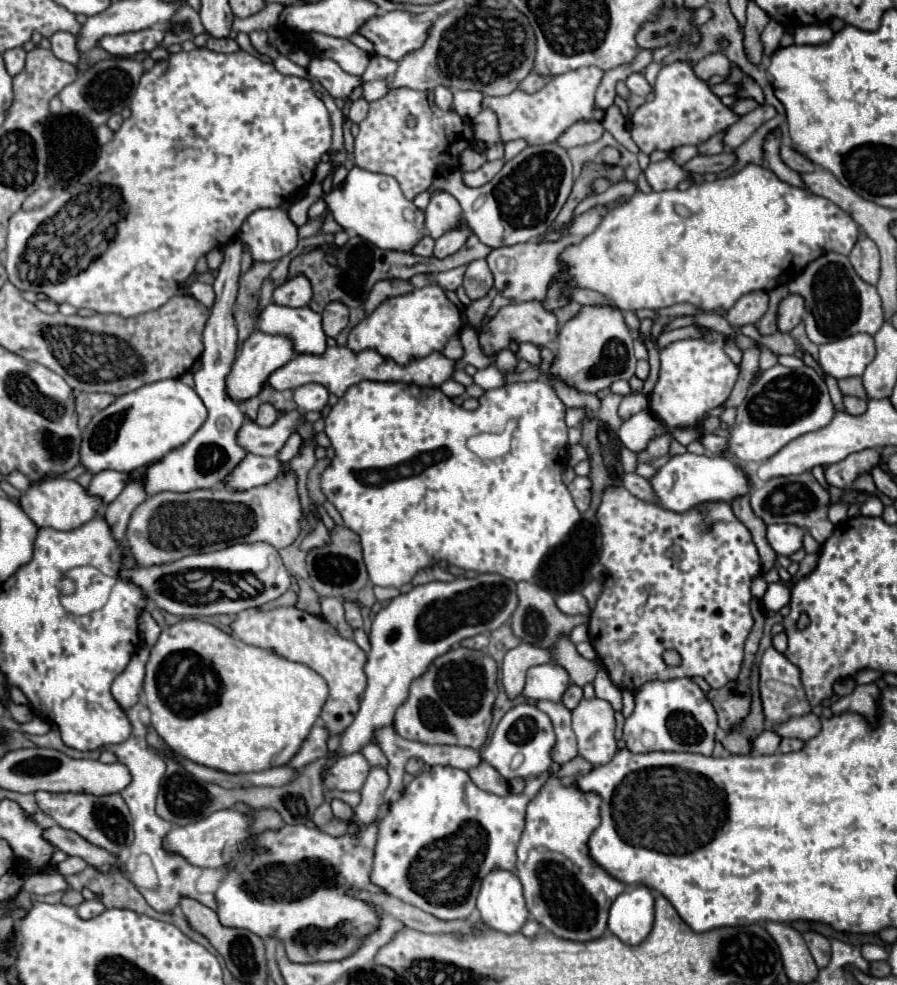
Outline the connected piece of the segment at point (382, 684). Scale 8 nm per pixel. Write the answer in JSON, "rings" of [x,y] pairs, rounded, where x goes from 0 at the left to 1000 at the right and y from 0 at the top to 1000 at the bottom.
{"rings":[[[534,583],[532,587],[509,587],[505,591],[476,591],[454,603],[445,603],[420,621],[414,634],[414,660],[407,672],[409,701],[394,735],[380,745],[373,765],[365,772],[367,782],[380,768],[402,763],[423,739],[436,737],[440,721],[454,711],[456,696],[476,682],[478,674],[518,648],[550,642],[561,636],[576,617],[574,591],[556,583]]]}

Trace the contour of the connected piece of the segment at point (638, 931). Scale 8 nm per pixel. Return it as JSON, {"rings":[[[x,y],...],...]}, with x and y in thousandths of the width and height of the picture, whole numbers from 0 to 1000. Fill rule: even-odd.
{"rings":[[[706,899],[683,914],[677,942],[692,956],[712,958],[728,942],[728,932],[728,906],[721,899]]]}

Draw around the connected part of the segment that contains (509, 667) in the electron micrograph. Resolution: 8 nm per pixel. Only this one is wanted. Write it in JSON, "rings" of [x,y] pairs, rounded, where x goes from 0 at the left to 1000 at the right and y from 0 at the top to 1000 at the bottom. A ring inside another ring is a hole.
{"rings":[[[581,652],[576,658],[567,660],[561,670],[561,696],[567,705],[567,709],[574,709],[583,703],[585,694],[585,682],[592,676],[603,676],[612,674],[616,670],[614,660],[610,658],[599,658],[594,654]]]}

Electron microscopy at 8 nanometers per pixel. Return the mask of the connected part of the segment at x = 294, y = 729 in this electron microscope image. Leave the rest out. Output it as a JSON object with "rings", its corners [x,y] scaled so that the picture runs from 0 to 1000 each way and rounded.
{"rings":[[[202,629],[202,631],[193,634],[193,636],[188,636],[188,638],[184,638],[179,642],[175,654],[168,658],[168,666],[166,666],[166,672],[164,672],[162,680],[164,680],[162,694],[159,694],[159,703],[162,703],[162,711],[164,711],[162,715],[168,721],[168,735],[175,741],[175,745],[184,751],[184,755],[195,765],[200,765],[200,768],[204,768],[204,770],[208,770],[213,774],[233,778],[233,780],[242,780],[242,782],[253,784],[253,786],[291,784],[291,782],[304,780],[304,778],[322,776],[322,772],[333,763],[338,751],[344,747],[349,735],[353,733],[353,729],[358,725],[358,719],[360,719],[362,711],[365,711],[365,694],[362,694],[362,690],[351,680],[347,680],[344,676],[333,674],[333,672],[324,672],[324,670],[307,664],[304,660],[278,656],[278,654],[260,648],[258,644],[246,642],[237,634],[224,631],[224,629]]]}

